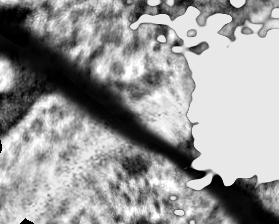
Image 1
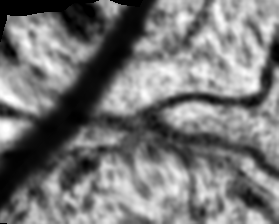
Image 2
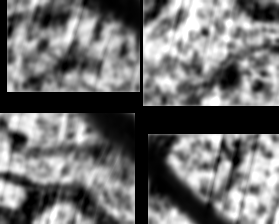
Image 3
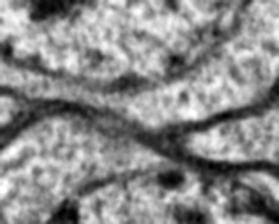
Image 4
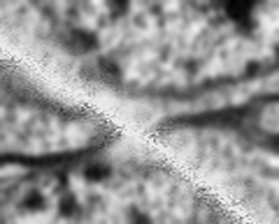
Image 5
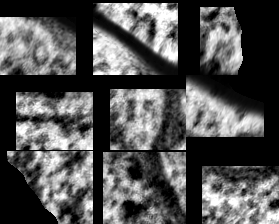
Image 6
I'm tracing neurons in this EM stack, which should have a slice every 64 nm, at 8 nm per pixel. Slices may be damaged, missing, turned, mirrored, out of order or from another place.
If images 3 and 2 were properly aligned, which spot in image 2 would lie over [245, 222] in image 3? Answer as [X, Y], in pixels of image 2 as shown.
[233, 38]

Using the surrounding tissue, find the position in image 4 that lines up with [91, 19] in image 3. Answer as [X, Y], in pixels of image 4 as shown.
[199, 183]

